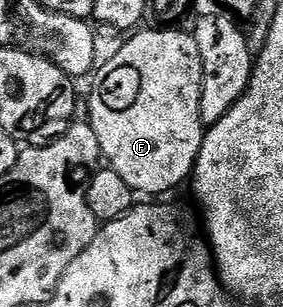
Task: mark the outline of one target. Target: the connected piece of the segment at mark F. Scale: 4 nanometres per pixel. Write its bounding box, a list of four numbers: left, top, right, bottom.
[87,29,207,197]

